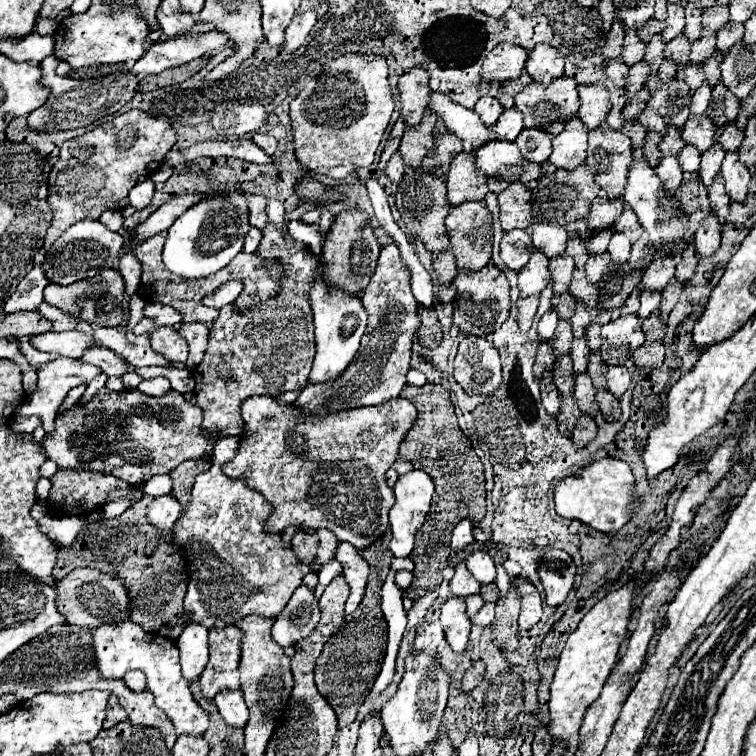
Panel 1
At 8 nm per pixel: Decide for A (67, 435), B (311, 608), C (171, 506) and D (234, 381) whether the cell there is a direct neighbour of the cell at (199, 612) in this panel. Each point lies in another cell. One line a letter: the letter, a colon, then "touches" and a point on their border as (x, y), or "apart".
A: touches (213, 447)
B: touches (288, 600)
C: touches (179, 516)
D: touches (229, 435)

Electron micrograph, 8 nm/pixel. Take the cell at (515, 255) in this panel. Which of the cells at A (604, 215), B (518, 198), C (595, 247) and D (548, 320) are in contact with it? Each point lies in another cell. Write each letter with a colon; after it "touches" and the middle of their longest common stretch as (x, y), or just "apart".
A: apart
B: touches (517, 228)
C: apart
D: apart

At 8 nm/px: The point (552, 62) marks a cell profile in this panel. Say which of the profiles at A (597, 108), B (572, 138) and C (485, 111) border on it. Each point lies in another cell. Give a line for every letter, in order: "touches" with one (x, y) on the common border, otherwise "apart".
A: apart
B: apart
C: apart

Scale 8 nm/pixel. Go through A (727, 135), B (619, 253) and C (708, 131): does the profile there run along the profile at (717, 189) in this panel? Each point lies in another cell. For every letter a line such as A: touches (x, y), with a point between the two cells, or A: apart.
A: apart
B: apart
C: apart

